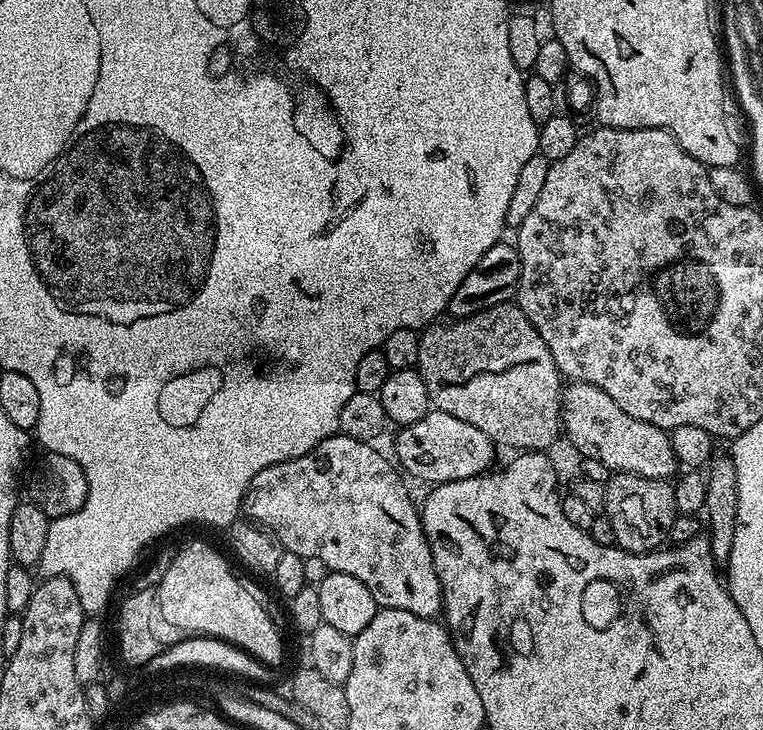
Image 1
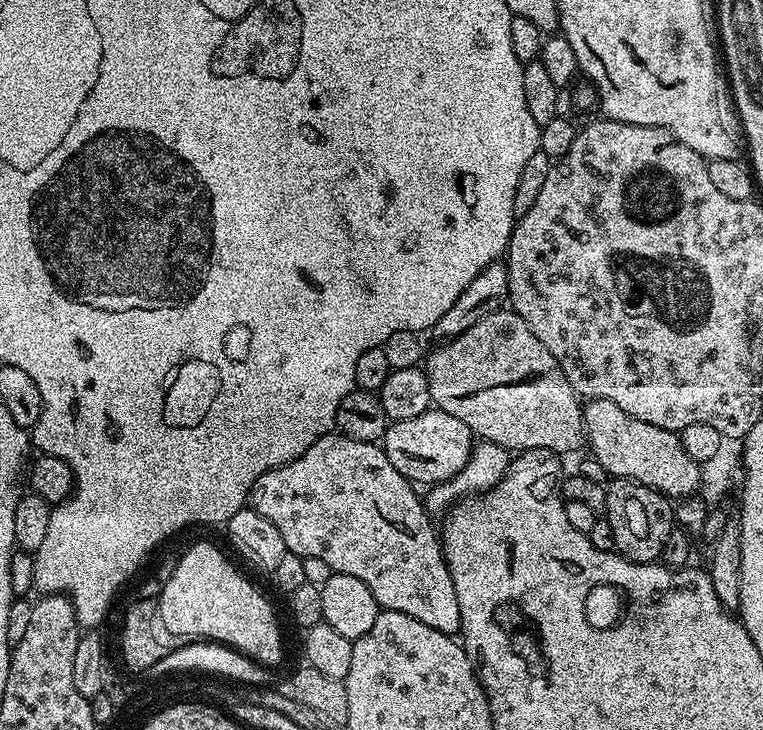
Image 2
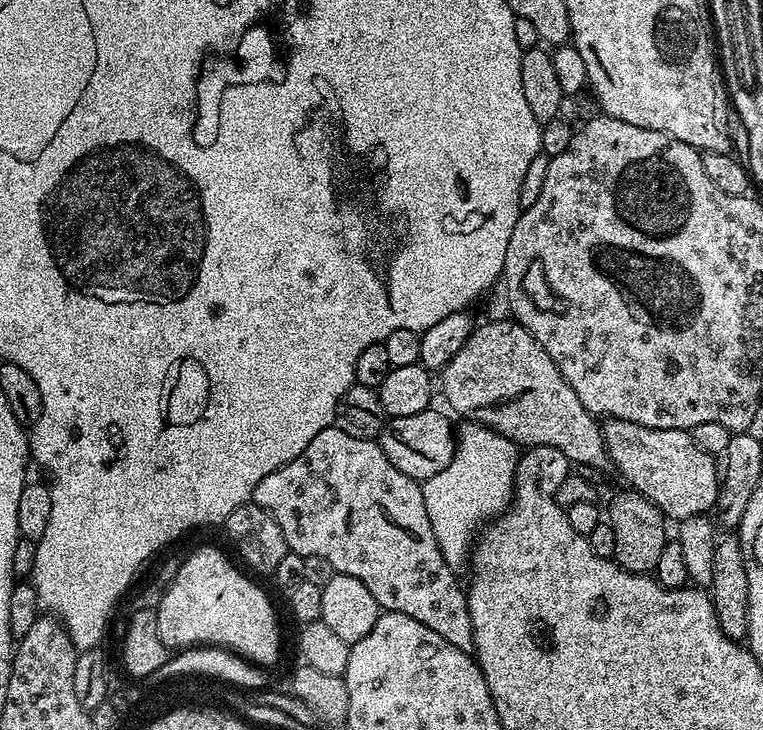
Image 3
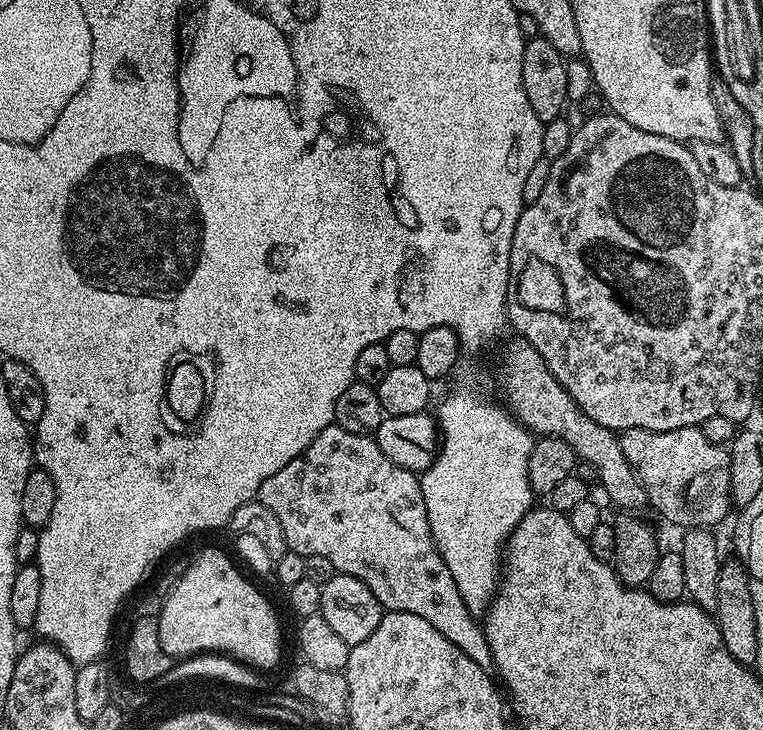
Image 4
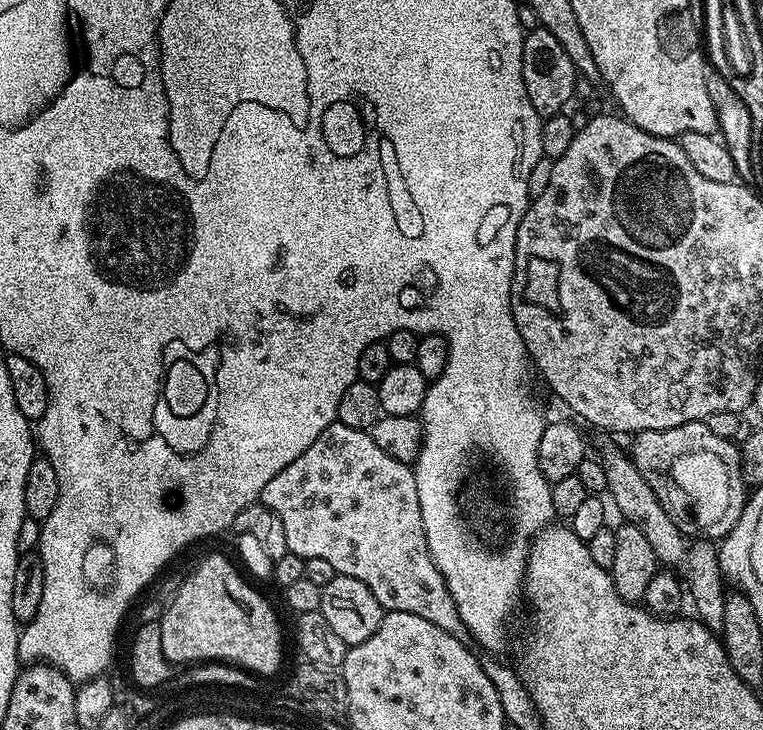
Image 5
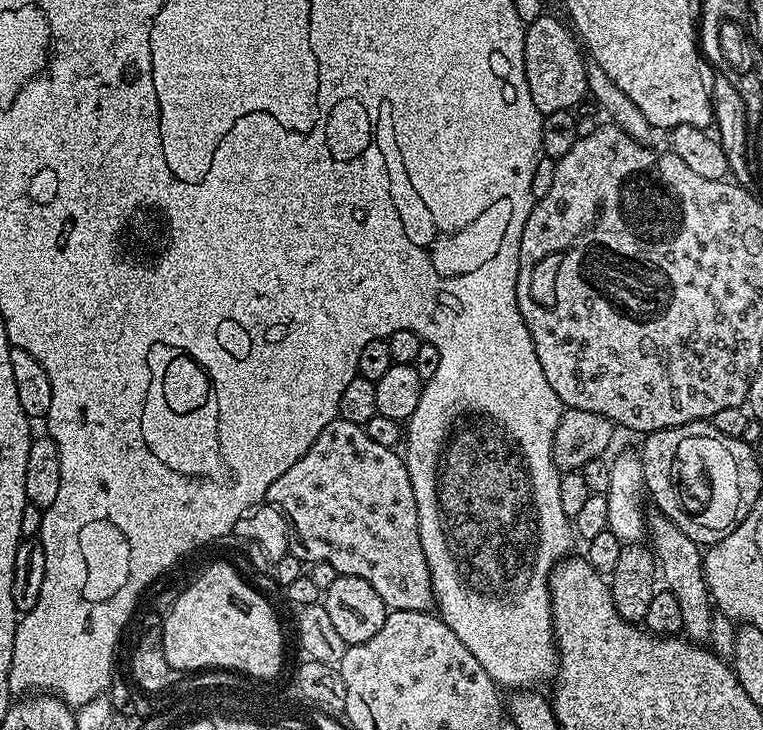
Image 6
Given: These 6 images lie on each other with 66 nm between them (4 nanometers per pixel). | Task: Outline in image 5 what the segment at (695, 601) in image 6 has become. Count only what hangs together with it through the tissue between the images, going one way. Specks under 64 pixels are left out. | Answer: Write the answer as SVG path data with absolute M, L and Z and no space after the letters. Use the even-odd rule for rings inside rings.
M608 452L605 456L601 455L599 461L606 470L607 495L612 495L617 510L624 515L623 519L638 530L642 530L646 542L650 542L656 559L661 565L672 570L679 569L688 557L689 541L685 533L681 532L680 526L672 521L662 502L658 502L654 490L650 490L650 482L646 482L646 478L638 474L631 455L624 453L623 456L620 452Z

